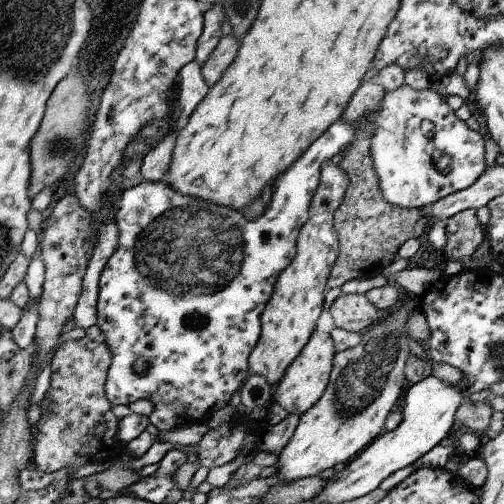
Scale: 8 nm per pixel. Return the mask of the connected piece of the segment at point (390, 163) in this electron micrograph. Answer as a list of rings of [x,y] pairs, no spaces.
[[[404,84],[391,93],[385,93],[378,111],[367,118],[371,125],[371,155],[379,176],[379,185],[384,198],[407,209],[423,209],[452,193],[472,186],[487,167],[485,141],[480,132],[471,130],[456,117],[446,100],[432,89],[416,91]]]

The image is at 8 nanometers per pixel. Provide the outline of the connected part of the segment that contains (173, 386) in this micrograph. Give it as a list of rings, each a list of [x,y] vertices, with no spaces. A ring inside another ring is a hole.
[[[338,120],[336,123],[331,124],[330,128],[324,132],[324,136],[320,136],[320,140],[316,140],[298,160],[296,160],[296,164],[292,164],[292,168],[288,168],[286,172],[281,172],[278,175],[278,178],[274,180],[273,183],[273,190],[274,193],[272,194],[271,202],[268,204],[267,207],[265,207],[264,212],[262,215],[255,220],[248,220],[240,214],[240,212],[236,212],[234,208],[226,208],[226,206],[218,206],[218,204],[212,204],[212,202],[206,202],[206,200],[200,200],[200,198],[190,198],[188,195],[183,195],[181,192],[178,192],[175,188],[172,188],[168,183],[165,182],[165,180],[162,181],[146,181],[140,183],[139,185],[136,185],[135,187],[126,189],[120,196],[119,202],[118,202],[118,208],[117,212],[115,214],[115,221],[117,222],[118,228],[119,228],[119,239],[118,239],[118,246],[116,247],[116,250],[112,253],[112,256],[108,259],[108,262],[106,263],[106,266],[104,267],[104,270],[102,271],[102,274],[99,278],[99,289],[98,289],[98,296],[97,296],[97,325],[99,326],[101,332],[102,332],[102,339],[105,339],[104,341],[107,342],[107,345],[111,348],[111,353],[113,354],[112,362],[110,365],[110,368],[107,372],[107,381],[105,384],[105,395],[107,396],[107,399],[113,404],[124,404],[124,406],[132,404],[132,402],[136,402],[136,400],[140,399],[146,399],[150,400],[153,404],[153,410],[148,417],[148,422],[152,423],[154,426],[158,428],[159,431],[169,431],[174,429],[180,429],[176,428],[176,425],[182,423],[183,425],[187,425],[188,423],[192,422],[202,422],[202,418],[204,416],[208,416],[208,412],[211,414],[214,413],[216,410],[220,410],[220,408],[224,408],[227,404],[230,402],[230,398],[232,398],[232,395],[234,392],[238,391],[239,388],[242,386],[242,383],[248,378],[250,375],[249,372],[249,356],[252,352],[252,349],[256,346],[256,343],[258,340],[260,340],[260,335],[262,332],[261,329],[261,314],[263,313],[264,307],[266,304],[268,304],[268,301],[270,300],[270,297],[272,296],[272,293],[274,292],[274,287],[278,278],[278,275],[286,268],[291,262],[292,259],[296,256],[297,250],[296,250],[296,243],[297,243],[297,236],[299,235],[300,229],[302,226],[304,226],[304,223],[309,219],[310,217],[310,210],[311,210],[311,202],[314,196],[314,193],[316,192],[316,189],[318,188],[319,183],[319,175],[321,174],[320,169],[322,166],[322,163],[325,160],[334,159],[337,160],[337,158],[342,154],[343,150],[350,144],[353,143],[353,138],[355,137],[355,132],[357,131],[357,127],[354,127],[353,125],[349,125],[346,123],[343,123],[341,120]],[[139,358],[146,359],[148,361],[149,367],[147,370],[147,373],[141,377],[138,376],[133,369],[133,364],[138,360]]]

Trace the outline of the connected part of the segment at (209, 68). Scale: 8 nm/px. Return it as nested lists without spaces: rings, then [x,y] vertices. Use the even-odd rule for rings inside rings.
[[[233,34],[222,37],[218,46],[210,53],[205,63],[201,64],[201,75],[204,82],[211,87],[218,82],[228,65],[235,59],[240,41]]]

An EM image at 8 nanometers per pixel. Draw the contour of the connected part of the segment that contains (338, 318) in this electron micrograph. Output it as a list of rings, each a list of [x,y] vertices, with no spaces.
[[[342,293],[329,308],[336,329],[344,329],[353,333],[362,333],[370,325],[376,324],[376,321],[380,319],[378,311],[366,295],[358,293]]]

